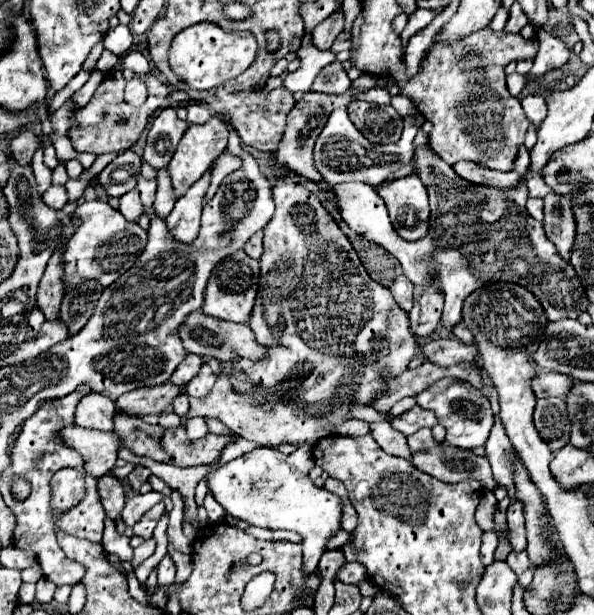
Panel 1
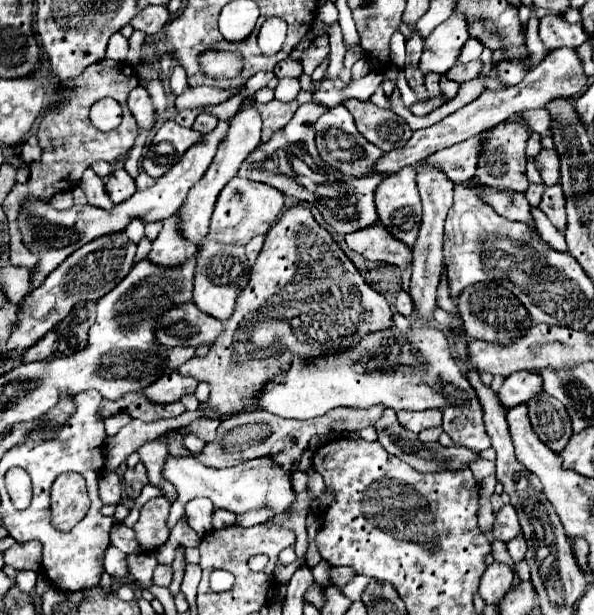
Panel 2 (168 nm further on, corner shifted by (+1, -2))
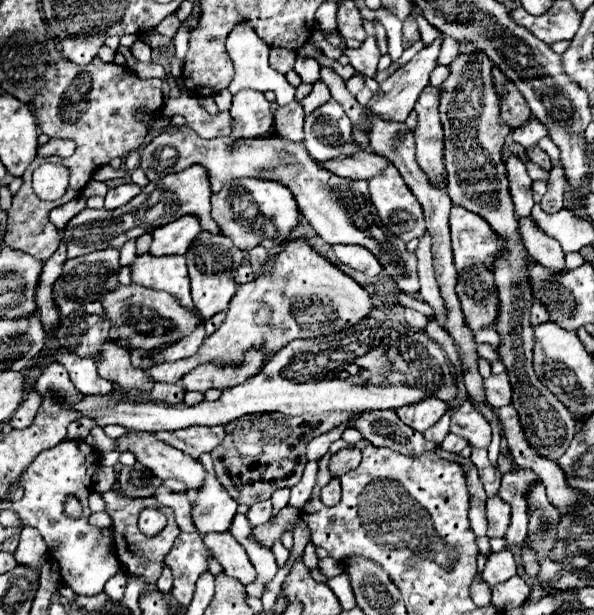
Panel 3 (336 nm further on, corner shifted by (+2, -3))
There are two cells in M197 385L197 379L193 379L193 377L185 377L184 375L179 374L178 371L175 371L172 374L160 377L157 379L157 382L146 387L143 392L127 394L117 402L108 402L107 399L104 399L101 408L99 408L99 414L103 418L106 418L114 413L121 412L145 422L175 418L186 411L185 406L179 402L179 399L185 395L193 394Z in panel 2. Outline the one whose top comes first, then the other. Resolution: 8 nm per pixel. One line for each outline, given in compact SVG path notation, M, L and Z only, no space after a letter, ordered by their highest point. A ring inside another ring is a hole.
M175 371L157 379L157 382L146 387L142 394L148 402L168 406L170 403L179 402L185 395L193 394L197 385L197 379L185 377Z
M142 392L127 394L117 402L108 402L107 399L104 399L101 408L99 408L99 414L103 418L121 412L145 422L175 418L184 413L184 411L186 411L185 406L180 402L170 403L168 406L148 402L143 397Z

